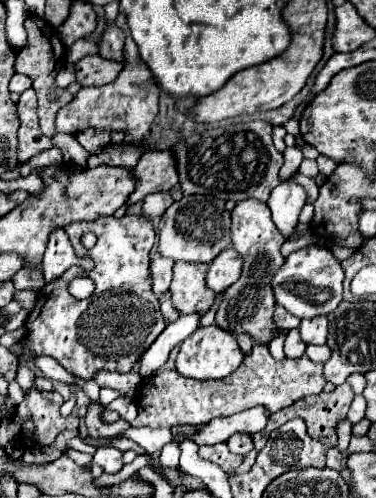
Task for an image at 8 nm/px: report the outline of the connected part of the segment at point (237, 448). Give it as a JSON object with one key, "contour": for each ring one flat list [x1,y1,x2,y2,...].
{"contour":[[236,433,234,437,230,437,228,441,228,449,230,449,230,453,234,453,234,455,248,455,250,451,252,451,252,439,250,439,250,435,244,435,244,433]]}

